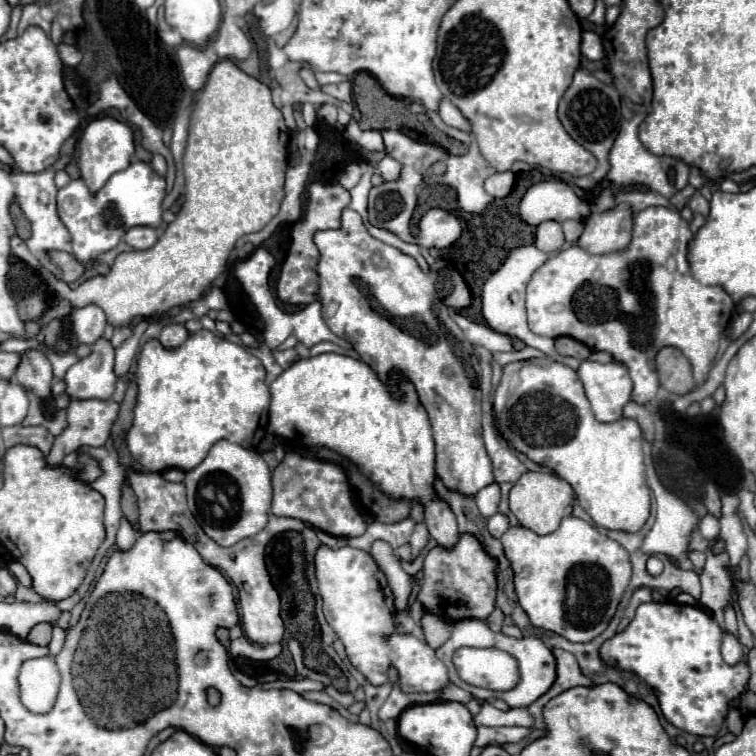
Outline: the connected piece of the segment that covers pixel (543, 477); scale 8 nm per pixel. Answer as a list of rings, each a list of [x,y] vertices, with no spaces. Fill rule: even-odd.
[[[523,473],[519,477],[519,481],[513,485],[511,493],[509,493],[509,507],[513,511],[513,515],[519,519],[519,523],[539,535],[547,535],[553,533],[563,517],[569,517],[573,511],[573,487],[559,479],[553,473]]]

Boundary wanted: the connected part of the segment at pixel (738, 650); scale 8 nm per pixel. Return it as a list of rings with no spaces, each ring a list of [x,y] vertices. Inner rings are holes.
[[[723,631],[723,639],[721,639],[721,653],[723,653],[723,659],[725,663],[729,665],[735,665],[743,659],[743,645],[739,643],[739,639],[729,633],[729,631]]]

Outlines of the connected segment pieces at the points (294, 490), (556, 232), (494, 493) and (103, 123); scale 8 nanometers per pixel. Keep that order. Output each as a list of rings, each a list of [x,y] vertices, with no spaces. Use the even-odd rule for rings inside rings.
[[[287,453],[283,463],[273,471],[273,515],[295,517],[323,529],[329,535],[359,537],[365,533],[365,521],[353,505],[347,477],[341,467],[325,461]]]
[[[545,221],[537,227],[535,233],[535,247],[545,251],[545,253],[553,253],[559,251],[565,245],[565,237],[563,237],[563,227],[557,221]]]
[[[493,481],[491,485],[483,487],[477,495],[477,505],[479,505],[479,511],[485,515],[485,517],[491,517],[497,513],[497,505],[499,505],[499,483]]]
[[[99,115],[99,117],[91,119],[87,123],[87,127],[83,129],[77,149],[79,149],[77,165],[81,171],[81,179],[85,181],[89,191],[95,195],[113,173],[125,171],[125,167],[129,167],[129,163],[135,155],[135,135],[133,135],[133,129],[129,123],[119,121],[111,115]]]

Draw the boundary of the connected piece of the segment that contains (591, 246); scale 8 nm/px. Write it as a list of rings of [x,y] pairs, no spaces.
[[[617,205],[603,213],[591,213],[577,245],[593,255],[625,251],[632,238],[633,221],[629,205]]]

